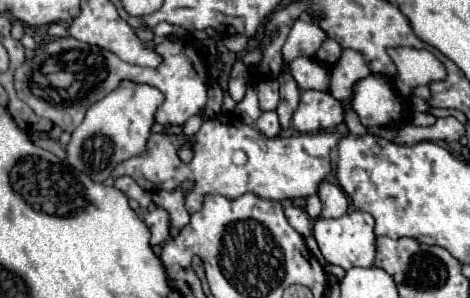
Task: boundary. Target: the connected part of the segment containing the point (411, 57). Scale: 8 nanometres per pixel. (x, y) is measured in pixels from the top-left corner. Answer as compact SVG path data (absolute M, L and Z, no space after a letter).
M393 47L387 49L387 53L397 67L397 75L393 77L393 87L405 103L409 103L409 99L413 97L415 87L431 85L447 77L445 65L427 49Z

